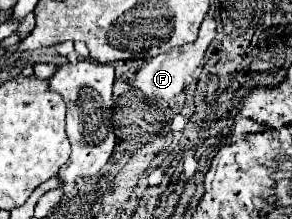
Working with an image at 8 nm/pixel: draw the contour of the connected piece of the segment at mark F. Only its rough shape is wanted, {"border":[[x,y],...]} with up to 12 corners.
{"border":[[205,17],[195,43],[145,61],[133,81],[151,105],[183,97],[187,75],[215,37]]}

